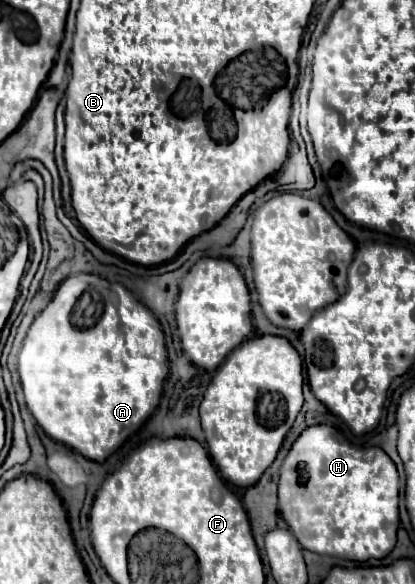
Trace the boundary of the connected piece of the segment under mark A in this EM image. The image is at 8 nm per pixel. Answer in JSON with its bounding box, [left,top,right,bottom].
[17,272,167,462]

